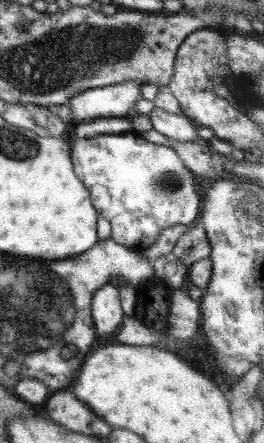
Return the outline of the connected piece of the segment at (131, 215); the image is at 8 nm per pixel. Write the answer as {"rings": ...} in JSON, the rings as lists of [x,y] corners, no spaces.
{"rings":[[[136,132],[93,135],[72,144],[71,164],[74,175],[88,190],[92,205],[111,225],[110,239],[135,252],[145,250],[157,239],[160,230],[173,225],[196,224],[201,197],[194,190],[194,176],[176,157],[170,146],[150,143]]]}

